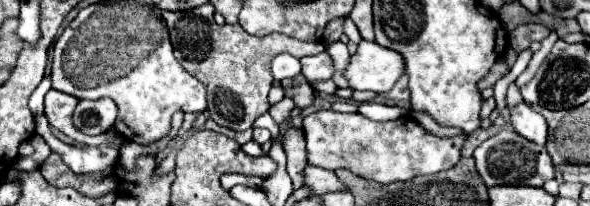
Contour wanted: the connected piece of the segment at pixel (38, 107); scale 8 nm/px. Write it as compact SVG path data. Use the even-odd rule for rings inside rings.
M50 76L48 78L44 78L42 82L40 82L40 86L32 92L32 96L30 96L30 110L32 110L32 114L34 116L40 116L40 114L44 114L44 96L46 96L46 92L50 90Z

